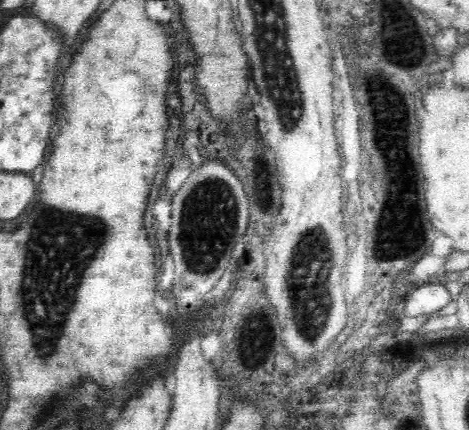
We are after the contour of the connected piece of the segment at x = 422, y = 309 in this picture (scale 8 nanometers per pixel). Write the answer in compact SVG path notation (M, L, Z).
M427 282L420 285L413 293L406 297L406 306L403 316L417 316L441 312L453 302L453 296L443 284Z

